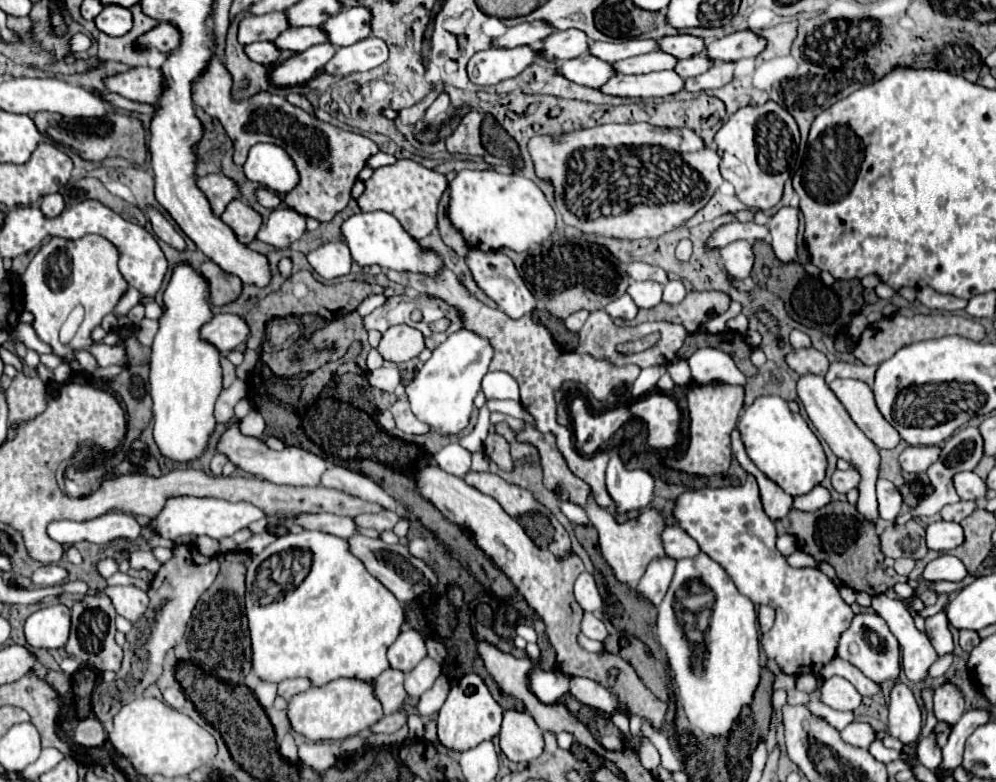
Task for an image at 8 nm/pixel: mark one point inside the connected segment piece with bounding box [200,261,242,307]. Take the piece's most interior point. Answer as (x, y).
(224, 288)

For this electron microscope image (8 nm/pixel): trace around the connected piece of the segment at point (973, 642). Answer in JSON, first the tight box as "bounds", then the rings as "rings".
{"bounds":[960,629,980,651],"rings":[[[960,629],[960,645],[964,651],[972,651],[976,645],[980,643],[980,637],[976,631],[968,631],[968,629]]]}

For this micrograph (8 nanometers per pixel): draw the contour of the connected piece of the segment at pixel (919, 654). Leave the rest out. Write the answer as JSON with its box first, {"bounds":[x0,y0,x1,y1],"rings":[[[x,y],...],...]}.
{"bounds":[872,595,938,683],"rings":[[[886,595],[872,597],[872,609],[888,623],[890,631],[902,649],[902,669],[912,683],[922,683],[928,679],[928,669],[938,661],[938,653],[924,633],[914,627],[910,611]]]}

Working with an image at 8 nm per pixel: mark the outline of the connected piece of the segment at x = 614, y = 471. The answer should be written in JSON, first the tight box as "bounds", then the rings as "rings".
{"bounds":[606,455,654,513],"rings":[[[614,455],[606,469],[606,489],[616,505],[616,513],[644,509],[654,501],[654,477],[644,469],[628,471],[618,455]]]}

